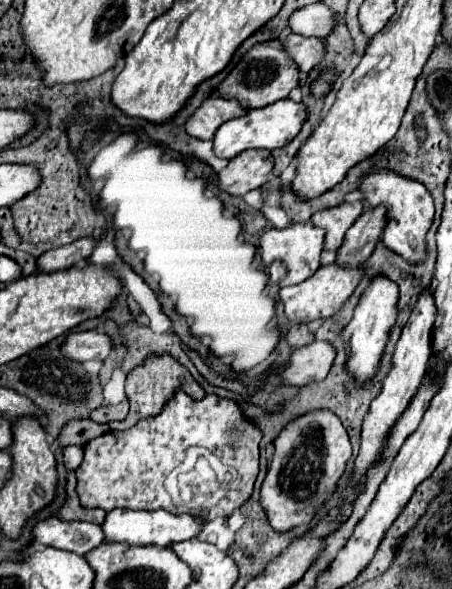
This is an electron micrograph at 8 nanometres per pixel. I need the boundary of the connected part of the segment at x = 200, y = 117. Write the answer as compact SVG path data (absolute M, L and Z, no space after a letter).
M210 97L202 103L202 107L194 113L194 117L186 123L186 133L190 137L210 141L218 127L234 117L242 117L248 111L240 107L236 99L224 99L224 97Z

